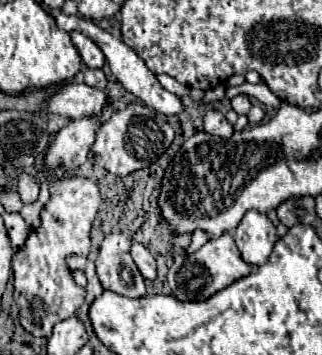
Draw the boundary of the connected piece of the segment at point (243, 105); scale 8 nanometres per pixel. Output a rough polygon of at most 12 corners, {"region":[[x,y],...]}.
{"region":[[241,94],[231,100],[237,114],[251,110],[249,96]]}

